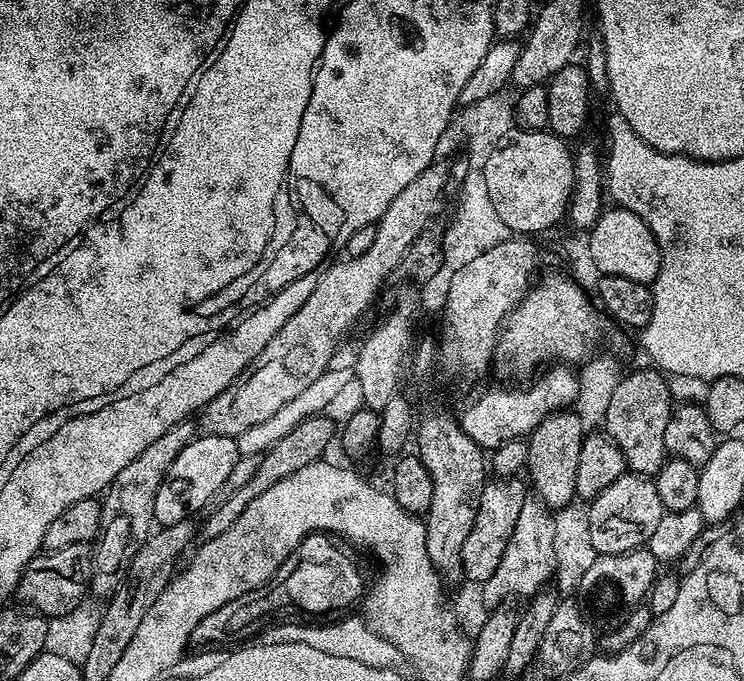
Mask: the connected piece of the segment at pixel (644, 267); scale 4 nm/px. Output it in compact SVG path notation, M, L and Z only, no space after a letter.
M614 206L605 209L589 229L591 255L601 275L631 278L651 285L661 269L661 248L653 232L633 211Z

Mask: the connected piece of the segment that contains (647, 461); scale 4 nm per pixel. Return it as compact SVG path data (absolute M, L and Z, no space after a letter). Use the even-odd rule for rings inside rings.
M655 367L625 371L611 395L610 406L602 425L603 431L622 450L628 459L628 467L641 474L655 473L658 467L656 452L664 452L666 446L666 422L674 407L669 388L669 377Z

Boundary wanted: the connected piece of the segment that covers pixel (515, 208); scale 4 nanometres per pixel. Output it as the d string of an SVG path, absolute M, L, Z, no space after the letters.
M516 128L505 134L500 138L497 146L490 153L490 158L486 161L485 166L485 178L487 183L487 189L490 190L491 201L494 202L495 211L497 211L500 218L505 222L512 234L536 234L532 232L544 232L547 228L552 228L561 219L565 219L568 205L572 203L572 189L576 186L576 175L574 174L574 152L570 147L568 149L569 141L563 136L556 135L551 130L545 130L543 132L527 132L521 128Z

